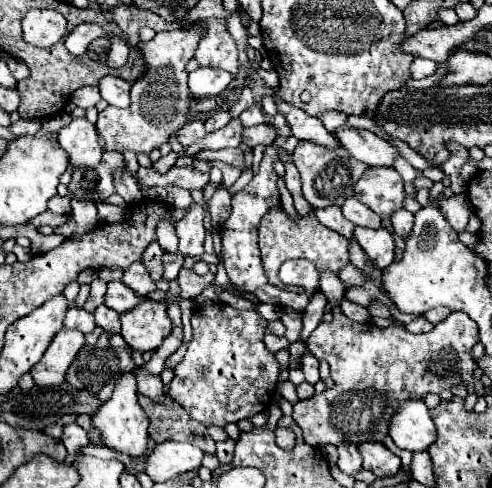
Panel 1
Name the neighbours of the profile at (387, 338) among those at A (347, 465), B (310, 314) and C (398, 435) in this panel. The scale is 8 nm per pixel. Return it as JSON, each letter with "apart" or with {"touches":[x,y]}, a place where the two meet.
{"A":{"touches":[349,442]},"B":{"touches":[313,330]},"C":{"touches":[396,410]}}

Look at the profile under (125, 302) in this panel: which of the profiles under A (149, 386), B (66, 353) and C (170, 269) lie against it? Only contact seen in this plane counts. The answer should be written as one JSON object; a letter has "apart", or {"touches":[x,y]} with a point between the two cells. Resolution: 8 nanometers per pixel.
{"A":"apart","B":"apart","C":"apart"}

